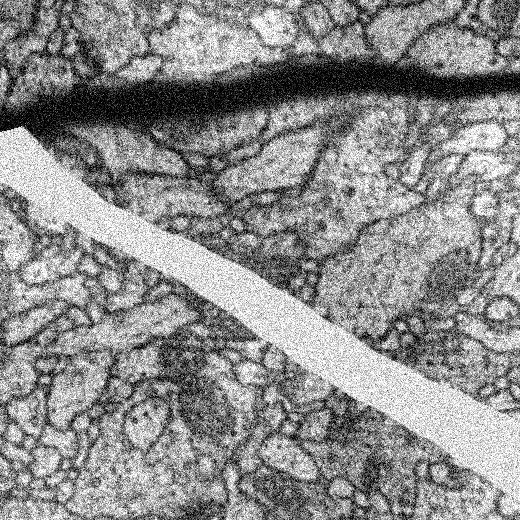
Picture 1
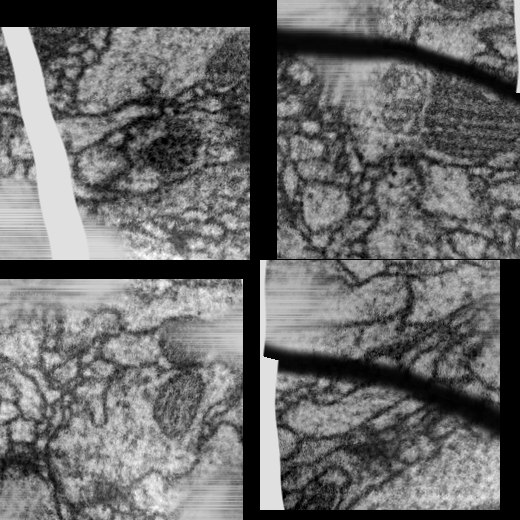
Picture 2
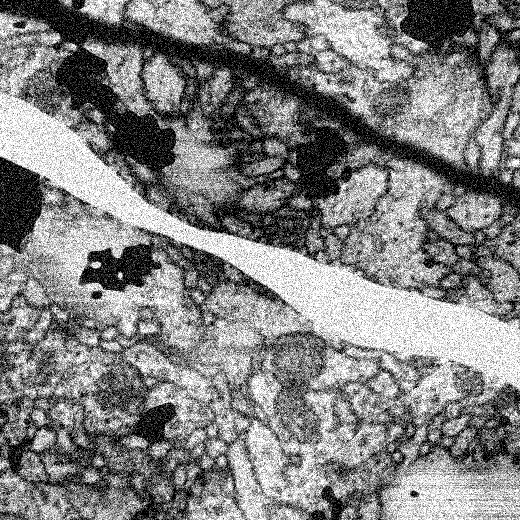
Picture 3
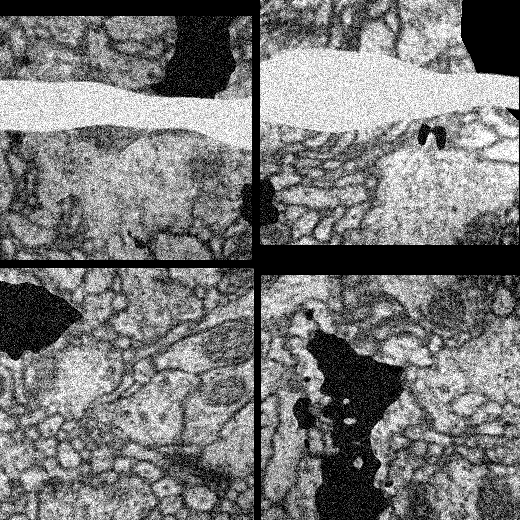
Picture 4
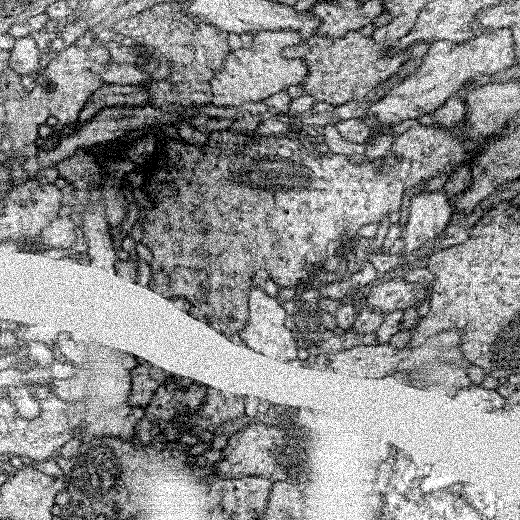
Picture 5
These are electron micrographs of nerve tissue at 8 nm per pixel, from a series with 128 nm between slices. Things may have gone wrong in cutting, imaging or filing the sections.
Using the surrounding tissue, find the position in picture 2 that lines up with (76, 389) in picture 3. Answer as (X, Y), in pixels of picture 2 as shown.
(219, 149)

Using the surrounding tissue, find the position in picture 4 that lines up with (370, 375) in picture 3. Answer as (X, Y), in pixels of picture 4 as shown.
(148, 372)

